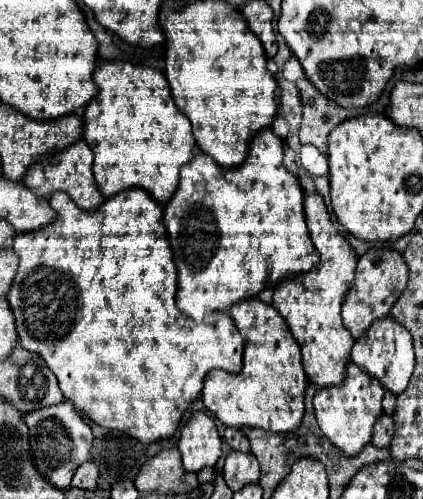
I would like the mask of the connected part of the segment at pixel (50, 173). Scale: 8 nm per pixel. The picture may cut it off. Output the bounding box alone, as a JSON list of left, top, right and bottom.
[23,139,105,211]

